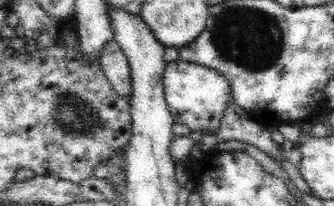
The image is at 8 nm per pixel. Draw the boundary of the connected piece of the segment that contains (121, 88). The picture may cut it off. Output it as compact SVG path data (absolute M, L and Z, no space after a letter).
M109 40L98 53L99 68L111 87L128 99L131 86L129 63L115 40Z

